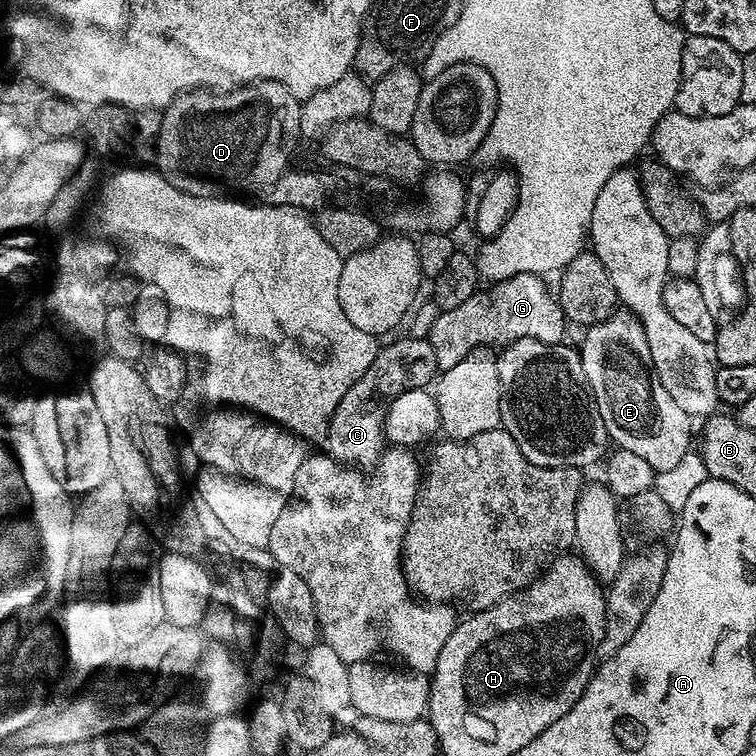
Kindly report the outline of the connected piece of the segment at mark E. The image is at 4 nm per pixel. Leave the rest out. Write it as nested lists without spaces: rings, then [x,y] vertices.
[[[616,310],[612,316],[606,318],[604,321],[598,321],[596,324],[591,324],[583,333],[584,345],[579,345],[578,351],[580,353],[580,361],[582,362],[582,370],[584,377],[588,383],[588,387],[592,390],[592,397],[596,400],[598,406],[598,414],[602,414],[602,422],[608,431],[609,441],[616,448],[625,448],[626,450],[634,450],[634,454],[641,455],[650,462],[650,466],[657,473],[671,470],[682,462],[682,458],[686,455],[694,444],[694,432],[692,436],[692,424],[694,424],[693,417],[686,414],[686,410],[682,410],[682,406],[678,406],[678,402],[674,402],[674,398],[670,398],[670,393],[666,390],[666,386],[662,386],[662,382],[656,379],[656,371],[654,370],[654,362],[650,358],[650,342],[646,342],[646,334],[644,328],[640,324],[639,318],[628,310]]]

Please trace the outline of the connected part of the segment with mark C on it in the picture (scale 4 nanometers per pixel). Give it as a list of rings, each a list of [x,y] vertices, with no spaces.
[[[427,339],[385,343],[370,370],[346,392],[338,410],[332,415],[326,441],[327,451],[345,466],[370,466],[379,461],[386,448],[384,419],[392,400],[411,388],[431,385],[437,372],[436,355]]]

